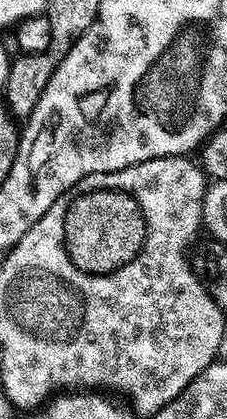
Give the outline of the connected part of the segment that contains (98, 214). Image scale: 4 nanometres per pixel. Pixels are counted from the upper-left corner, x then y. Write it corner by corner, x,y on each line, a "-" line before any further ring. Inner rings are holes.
103,191
95,195
74,196
72,200
76,205
81,205
81,209
73,213
73,221
77,221
81,229
73,229
73,237
65,237
65,245
77,245
77,241
89,241
89,245
97,245
97,261
93,261
93,265
97,265
98,275
132,265
135,255
145,249
145,238
149,235
139,203
135,203
133,196
-
85,201
97,201
97,209
89,209
-
109,245
117,245
117,249
109,249

